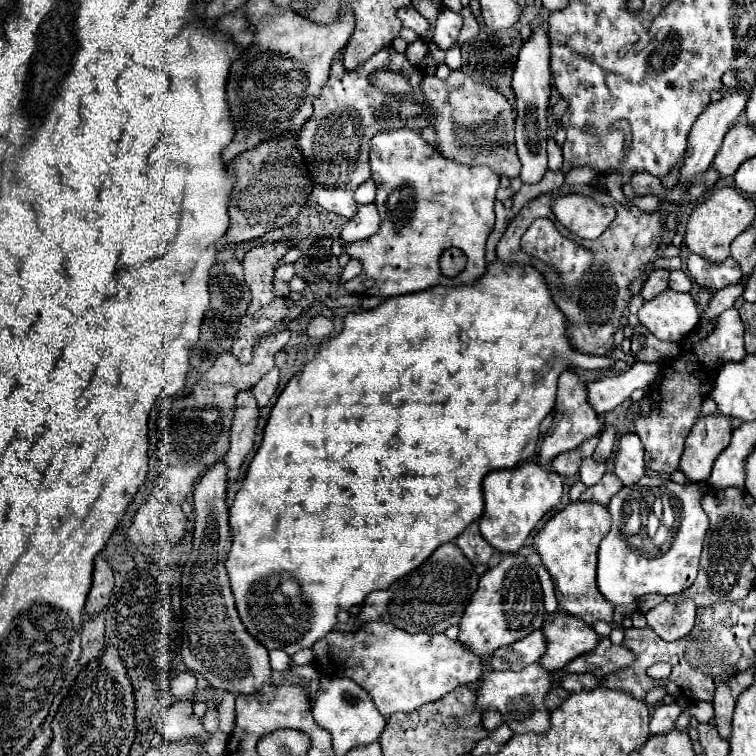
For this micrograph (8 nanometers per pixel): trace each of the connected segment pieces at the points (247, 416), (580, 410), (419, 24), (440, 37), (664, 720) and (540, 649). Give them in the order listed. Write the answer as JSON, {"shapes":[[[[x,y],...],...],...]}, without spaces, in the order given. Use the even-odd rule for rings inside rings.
{"shapes":[[[[242,391],[236,397],[236,413],[230,429],[230,449],[224,455],[224,463],[228,467],[228,485],[232,485],[240,477],[240,467],[244,457],[250,453],[256,435],[258,407],[252,391]]],[[[564,371],[558,379],[558,397],[556,397],[556,407],[554,407],[554,425],[552,425],[552,433],[546,433],[540,453],[538,453],[538,463],[542,467],[548,467],[548,463],[560,455],[566,453],[570,449],[576,449],[580,443],[592,439],[592,437],[600,437],[604,423],[598,419],[598,415],[590,409],[588,401],[586,401],[586,387],[580,383],[578,375],[574,371]]],[[[402,7],[402,9],[398,9],[396,15],[398,15],[398,19],[402,21],[404,27],[414,29],[420,37],[424,37],[430,31],[430,23],[414,7]]],[[[442,5],[440,11],[438,11],[438,21],[434,25],[434,35],[432,35],[434,43],[440,49],[454,47],[460,29],[462,29],[462,15]]],[[[670,703],[670,705],[658,705],[652,719],[650,719],[650,733],[652,735],[662,735],[674,729],[674,723],[678,719],[678,715],[682,713],[678,703]]],[[[542,629],[530,633],[528,637],[498,649],[492,657],[490,657],[490,667],[498,669],[498,671],[520,671],[526,665],[532,663],[540,663],[542,655],[546,653],[546,637],[542,633]]]]}

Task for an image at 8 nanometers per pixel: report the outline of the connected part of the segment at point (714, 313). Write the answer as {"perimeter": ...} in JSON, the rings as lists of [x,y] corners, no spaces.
{"perimeter":[[[738,283],[738,285],[728,285],[726,289],[720,289],[714,293],[714,297],[710,299],[710,305],[700,313],[700,321],[716,321],[716,317],[730,309],[736,301],[736,297],[740,297],[744,291],[744,285]]]}

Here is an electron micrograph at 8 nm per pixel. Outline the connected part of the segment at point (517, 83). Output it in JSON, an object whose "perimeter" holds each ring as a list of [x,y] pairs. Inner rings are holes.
{"perimeter":[[[538,27],[532,37],[522,45],[518,63],[512,77],[512,87],[516,93],[516,149],[522,163],[520,179],[522,183],[538,183],[546,169],[546,141],[548,141],[548,123],[546,109],[550,99],[550,39],[542,27]]]}

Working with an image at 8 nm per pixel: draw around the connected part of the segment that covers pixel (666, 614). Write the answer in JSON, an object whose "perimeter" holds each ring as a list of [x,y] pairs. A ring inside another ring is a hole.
{"perimeter":[[[692,599],[664,601],[648,611],[648,627],[664,641],[676,641],[692,631],[694,615],[696,605]]]}

